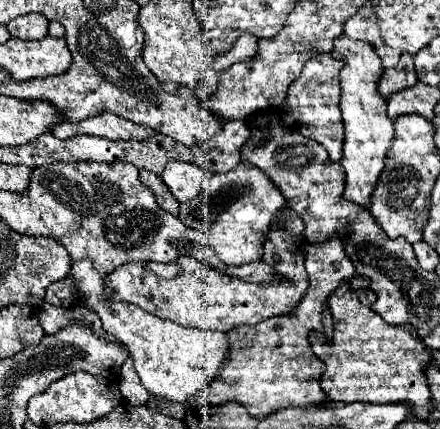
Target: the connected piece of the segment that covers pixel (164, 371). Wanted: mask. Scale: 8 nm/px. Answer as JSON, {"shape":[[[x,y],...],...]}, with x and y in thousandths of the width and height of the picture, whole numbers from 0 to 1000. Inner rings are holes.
{"shape":[[[202,604],[175,608],[161,622],[161,646],[170,650],[175,664],[175,692],[230,739],[234,767],[293,809],[293,823],[307,841],[307,865],[325,902],[343,921],[384,930],[393,939],[420,939],[430,925],[448,921],[461,902],[470,902],[493,879],[493,865],[516,818],[511,776],[448,767],[448,762],[416,762],[384,744],[352,739],[325,725],[320,716],[293,711],[284,702],[280,706],[239,702],[234,697],[239,646],[211,627]]]}

